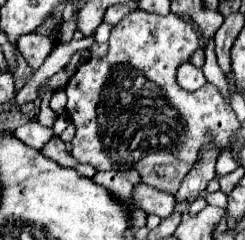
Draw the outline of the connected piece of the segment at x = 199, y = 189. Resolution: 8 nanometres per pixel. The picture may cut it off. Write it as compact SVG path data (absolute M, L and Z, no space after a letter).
M204 144L202 160L196 164L196 168L184 178L180 190L176 192L176 202L192 202L196 200L208 186L208 182L216 176L214 174L214 164L216 164L216 148L212 144Z

